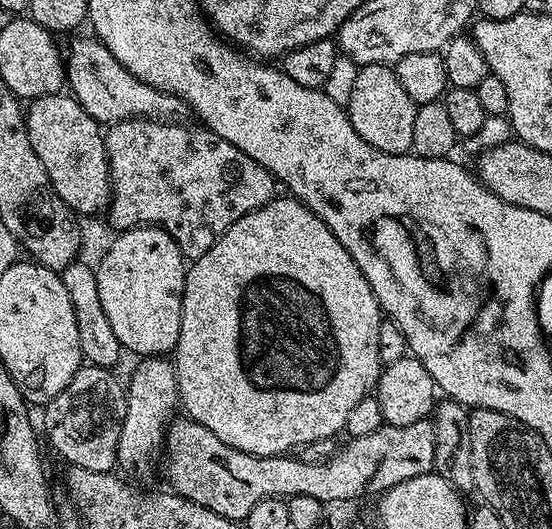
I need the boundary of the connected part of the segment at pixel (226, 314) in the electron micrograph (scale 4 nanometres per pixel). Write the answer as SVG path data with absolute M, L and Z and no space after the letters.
M291 196L280 197L273 197L272 201L265 204L262 208L252 210L249 214L241 216L234 224L230 224L230 228L226 228L226 232L213 244L210 252L206 252L200 258L195 259L187 267L184 276L182 324L178 332L178 344L174 351L174 365L176 368L176 379L178 380L178 392L180 393L179 405L182 407L183 413L187 417L194 419L198 424L202 424L202 428L210 428L210 432L214 432L214 436L218 436L218 440L222 440L222 444L230 444L230 448L234 448L238 452L246 452L259 458L279 458L287 455L289 452L299 451L300 447L310 444L314 440L336 438L344 430L346 416L350 416L354 404L358 404L358 400L369 397L375 391L376 382L380 379L382 369L380 353L378 352L378 328L382 321L382 311L378 300L374 296L374 292L370 288L370 284L366 280L366 276L362 276L362 268L358 268L358 264L354 264L354 256L350 256L350 252L346 252L346 248L342 248L338 236L334 236L334 232L330 232L330 228L326 228L326 224L321 218L314 216L314 212L310 212L310 208L303 206L297 198Z

